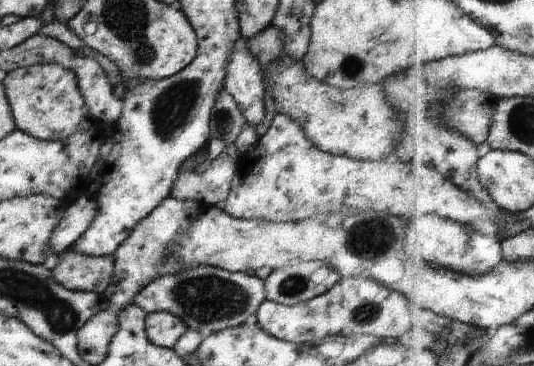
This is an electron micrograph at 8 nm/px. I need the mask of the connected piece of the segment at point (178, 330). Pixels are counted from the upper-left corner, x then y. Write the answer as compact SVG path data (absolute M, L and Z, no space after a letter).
M152 312L145 314L145 332L148 340L162 348L174 348L178 338L188 330L182 318L176 318L170 312Z

